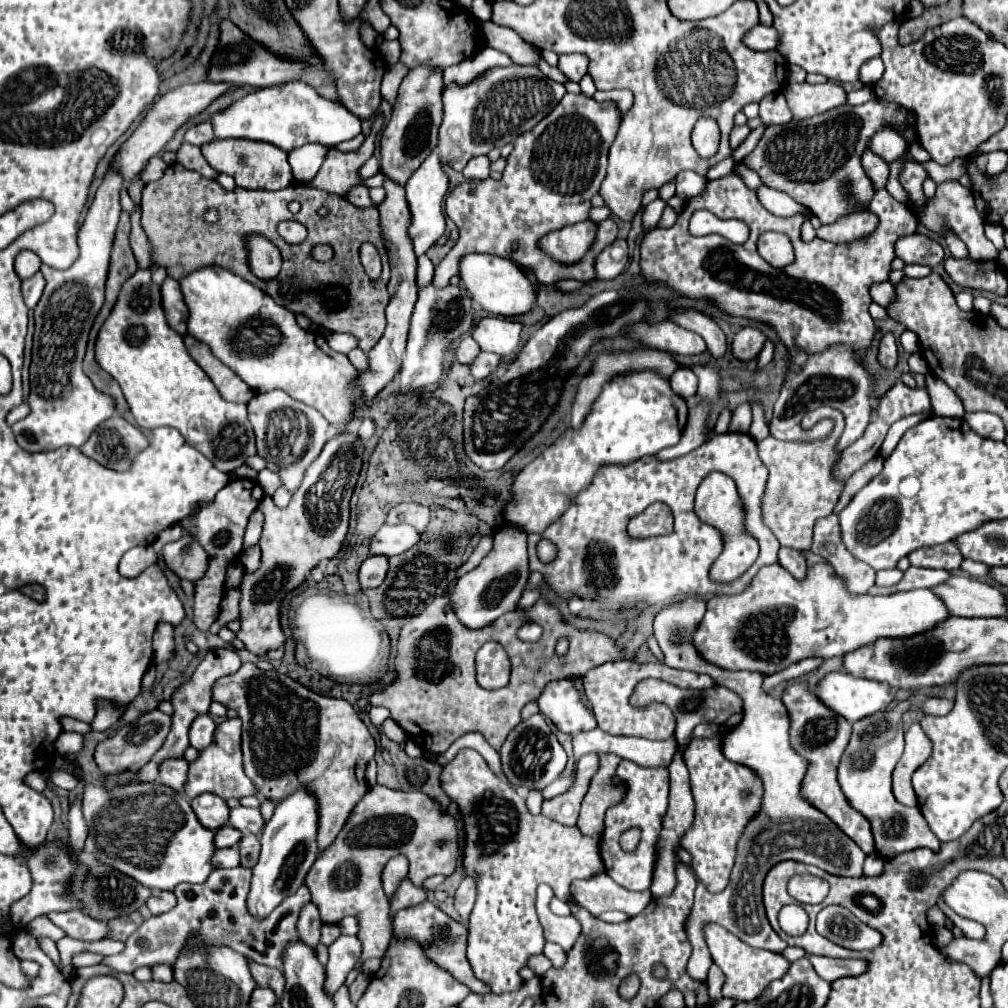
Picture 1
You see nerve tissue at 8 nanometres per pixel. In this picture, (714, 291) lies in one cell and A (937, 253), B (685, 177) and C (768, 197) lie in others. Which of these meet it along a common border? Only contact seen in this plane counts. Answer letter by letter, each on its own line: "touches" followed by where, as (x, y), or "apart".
A: touches (901, 238)
B: touches (703, 192)
C: touches (773, 213)

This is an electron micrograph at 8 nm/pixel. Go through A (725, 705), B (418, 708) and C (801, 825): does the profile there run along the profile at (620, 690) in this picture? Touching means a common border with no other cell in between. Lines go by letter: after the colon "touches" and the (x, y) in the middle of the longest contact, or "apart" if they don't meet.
A: touches (663, 702)
B: touches (601, 664)
C: touches (689, 670)

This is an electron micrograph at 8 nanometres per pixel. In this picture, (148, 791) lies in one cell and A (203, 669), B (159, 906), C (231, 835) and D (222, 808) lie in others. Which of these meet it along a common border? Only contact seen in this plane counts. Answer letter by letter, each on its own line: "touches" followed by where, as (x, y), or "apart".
A: touches (141, 782)
B: touches (163, 890)
C: touches (213, 841)
D: touches (198, 819)

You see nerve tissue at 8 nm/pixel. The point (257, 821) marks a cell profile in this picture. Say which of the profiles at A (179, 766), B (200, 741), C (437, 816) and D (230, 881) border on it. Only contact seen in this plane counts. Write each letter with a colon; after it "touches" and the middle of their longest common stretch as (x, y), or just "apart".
A: apart
B: apart
C: apart
D: apart

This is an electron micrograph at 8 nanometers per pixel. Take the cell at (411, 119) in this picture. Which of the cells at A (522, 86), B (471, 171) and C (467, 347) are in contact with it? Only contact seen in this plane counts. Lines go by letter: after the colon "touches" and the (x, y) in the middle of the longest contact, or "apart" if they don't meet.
A: touches (442, 118)
B: apart
C: apart

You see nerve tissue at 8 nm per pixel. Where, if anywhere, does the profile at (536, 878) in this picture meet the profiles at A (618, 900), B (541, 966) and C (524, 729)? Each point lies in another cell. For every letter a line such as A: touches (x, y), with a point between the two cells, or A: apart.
A: touches (581, 878)
B: touches (532, 955)
C: touches (511, 785)

